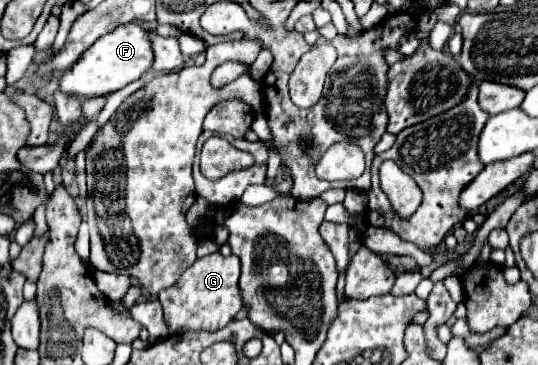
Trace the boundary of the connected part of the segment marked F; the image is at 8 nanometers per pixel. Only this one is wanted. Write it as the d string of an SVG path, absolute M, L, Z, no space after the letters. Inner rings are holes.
M140 23L120 25L112 33L100 37L90 49L82 53L82 57L64 73L60 81L60 89L76 97L108 95L126 87L132 81L138 81L146 71L152 69L152 65L154 65L152 29Z

